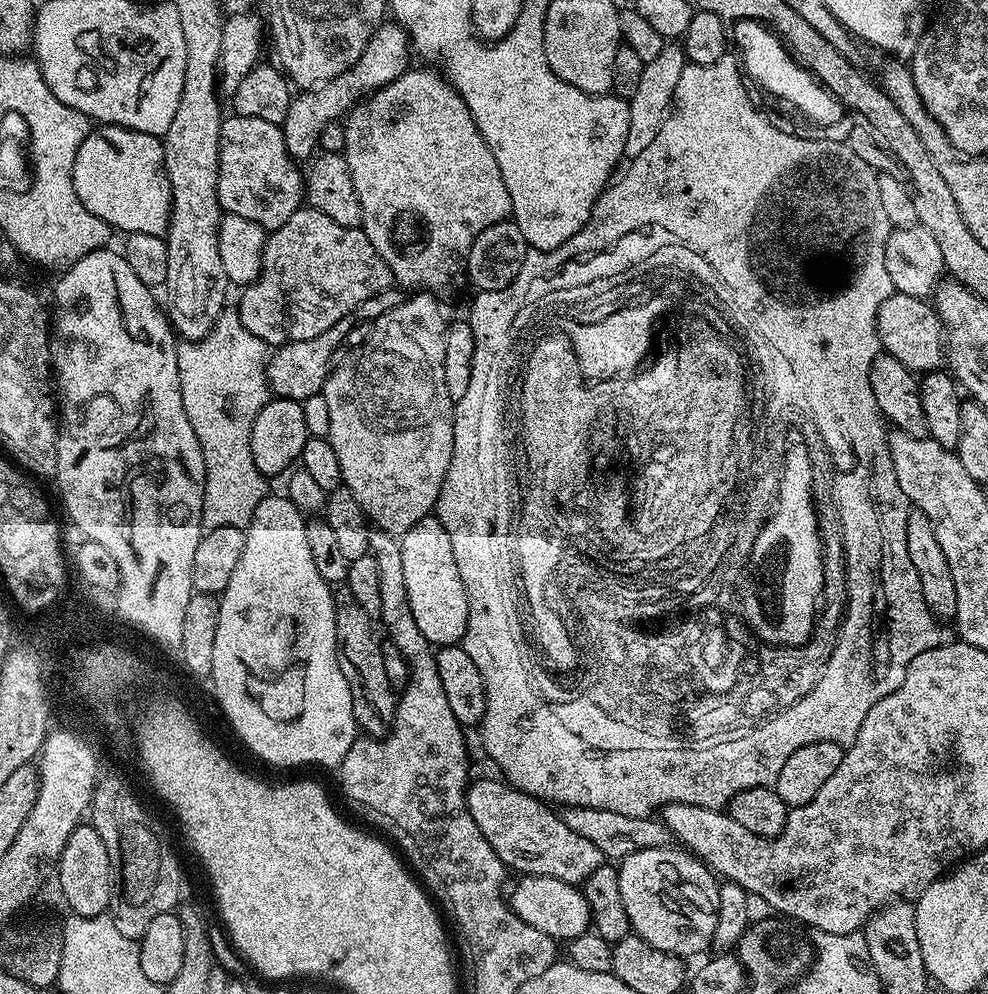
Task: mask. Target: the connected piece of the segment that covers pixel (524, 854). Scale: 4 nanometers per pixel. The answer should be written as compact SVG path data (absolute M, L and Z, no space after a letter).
M473 779L468 785L467 794L470 818L474 818L478 830L482 830L486 842L490 842L494 854L498 854L498 858L503 862L505 869L512 871L513 868L516 874L526 876L558 878L567 884L580 886L583 885L586 878L590 878L590 874L594 874L594 870L598 870L598 866L606 863L606 857L602 854L602 850L598 850L598 846L594 846L594 842L582 838L582 834L570 830L570 826L566 826L563 815L556 813L555 816L551 812L553 809L545 801L520 791L519 788L513 787L503 779Z

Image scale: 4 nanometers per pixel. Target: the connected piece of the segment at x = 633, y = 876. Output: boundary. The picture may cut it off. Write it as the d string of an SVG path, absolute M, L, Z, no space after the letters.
M680 846L655 848L654 850L638 850L619 861L620 889L622 904L632 923L632 932L640 936L650 946L658 950L666 950L681 958L689 958L695 952L712 944L715 923L718 922L718 896L720 884L711 868L699 860L697 856Z

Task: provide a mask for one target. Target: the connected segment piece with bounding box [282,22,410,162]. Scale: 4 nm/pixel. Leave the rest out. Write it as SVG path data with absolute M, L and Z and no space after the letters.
M381 23L380 27L376 29L366 50L362 50L362 58L358 58L354 67L338 74L338 78L320 85L315 90L304 90L293 95L290 110L286 110L286 118L282 125L286 138L286 150L293 160L307 161L317 151L322 130L330 121L340 120L345 113L356 107L361 98L384 88L391 80L399 78L409 67L410 41L408 34L399 23L388 23Z

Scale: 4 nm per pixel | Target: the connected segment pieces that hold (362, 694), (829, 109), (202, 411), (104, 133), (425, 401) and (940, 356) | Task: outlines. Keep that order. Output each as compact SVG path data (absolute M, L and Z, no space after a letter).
M340 586L333 593L335 602L336 657L339 670L350 686L351 708L357 727L373 739L381 739L392 729L396 716L396 690L388 680L384 667L382 647L372 630L372 618L355 602L347 586Z
M742 19L733 23L730 30L730 36L733 43L738 46L737 53L740 55L740 62L745 75L760 84L768 93L788 104L793 110L808 121L818 126L834 126L841 122L846 109L839 99L812 73L802 67L793 57L790 51L785 47L781 37L777 36L767 25L763 25L759 20Z
M236 310L224 311L210 330L210 334L206 334L206 338L181 339L177 343L176 357L182 406L186 410L186 418L190 418L190 426L194 426L194 434L198 434L198 442L202 446L202 458L206 462L206 486L202 506L202 526L205 532L218 530L220 526L247 529L248 523L254 518L254 510L258 510L258 502L262 502L269 491L269 481L259 472L251 453L251 428L259 411L270 399L269 355L269 345L264 344L262 338L250 334L250 330L246 330L240 313Z
M116 124L93 127L88 137L78 146L78 158L74 158L72 171L74 190L90 210L102 222L106 222L120 234L158 234L167 237L168 223L172 217L172 187L164 161L164 141L159 136L135 132L132 128L119 128Z
M427 290L417 291L409 295L394 310L382 314L371 321L368 337L364 345L353 356L341 359L328 373L322 393L328 411L328 435L326 439L334 446L334 454L338 454L338 466L342 466L343 487L351 490L354 498L358 498L358 506L368 516L369 521L379 531L388 532L391 536L402 537L422 518L426 518L435 509L436 499L442 490L442 482L446 478L446 470L450 470L450 458L454 454L454 402L450 394L446 394L446 334L448 333L449 317L444 317L444 308L440 305L441 297Z
M893 291L892 296L878 306L876 330L881 349L887 355L898 358L898 362L912 372L927 374L937 371L945 363L944 324L927 299Z

